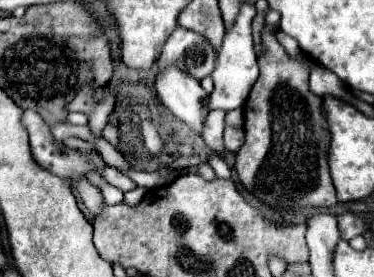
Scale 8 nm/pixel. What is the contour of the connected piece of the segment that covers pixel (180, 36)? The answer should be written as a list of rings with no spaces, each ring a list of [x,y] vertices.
[[[177,26],[161,50],[159,68],[175,62],[183,72],[201,80],[213,72],[215,56],[217,50],[209,44],[205,36]]]

